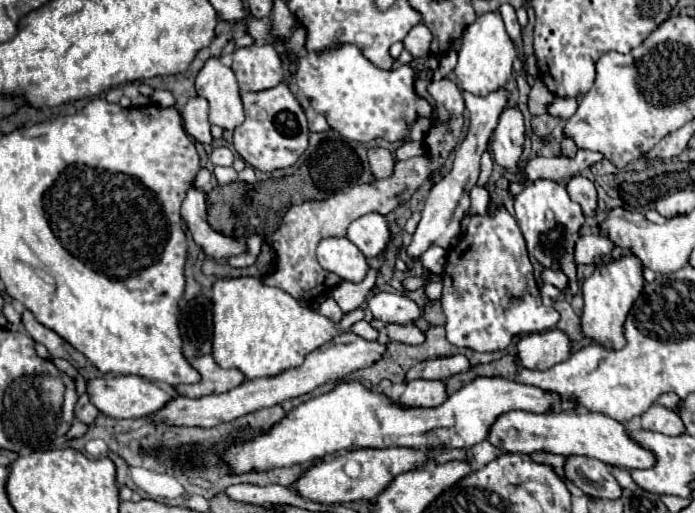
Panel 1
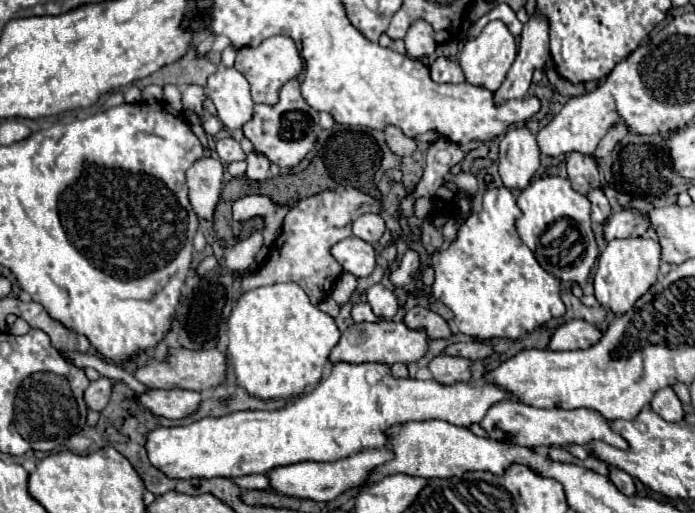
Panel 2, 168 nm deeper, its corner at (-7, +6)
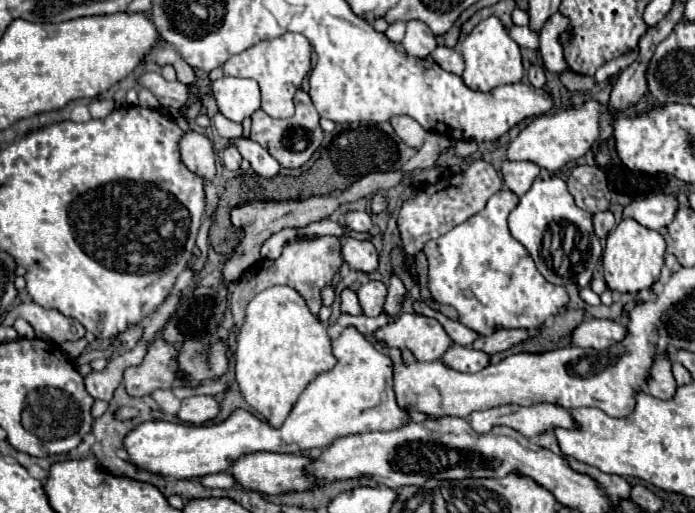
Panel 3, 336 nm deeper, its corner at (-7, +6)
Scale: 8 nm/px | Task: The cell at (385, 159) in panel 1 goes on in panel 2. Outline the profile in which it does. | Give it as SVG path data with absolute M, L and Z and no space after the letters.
M388 126L388 128L384 130L384 134L386 134L388 148L390 148L394 154L398 154L398 156L410 156L410 154L416 150L416 142L414 142L412 138L404 136L398 128Z

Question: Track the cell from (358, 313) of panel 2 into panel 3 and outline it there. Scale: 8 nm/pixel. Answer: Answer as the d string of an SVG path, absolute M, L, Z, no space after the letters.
M344 288L340 292L340 310L346 312L346 314L362 314L360 310L360 304L358 304L358 298L356 298L356 292L350 290L350 288Z

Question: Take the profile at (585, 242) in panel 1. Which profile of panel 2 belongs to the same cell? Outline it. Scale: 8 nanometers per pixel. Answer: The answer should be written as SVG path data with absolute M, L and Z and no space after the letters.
M620 210L610 216L610 220L602 228L602 236L606 242L612 238L636 238L642 236L650 228L644 214L636 210Z

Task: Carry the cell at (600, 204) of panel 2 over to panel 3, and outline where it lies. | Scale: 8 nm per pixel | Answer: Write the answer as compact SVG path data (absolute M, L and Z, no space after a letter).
M610 210L594 214L594 232L598 238L606 238L606 234L616 226L616 220Z

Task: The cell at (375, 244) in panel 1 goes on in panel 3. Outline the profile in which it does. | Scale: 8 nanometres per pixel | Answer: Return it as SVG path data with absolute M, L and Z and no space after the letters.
M348 212L346 214L346 226L354 232L368 232L372 228L372 220L370 220L370 214L368 212Z

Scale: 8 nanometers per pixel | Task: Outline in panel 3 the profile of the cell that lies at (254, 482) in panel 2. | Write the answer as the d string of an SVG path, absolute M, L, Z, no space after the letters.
M226 472L202 476L198 482L200 482L202 486L206 486L206 488L232 488L232 486L236 486L236 482L232 480L232 476L226 474Z

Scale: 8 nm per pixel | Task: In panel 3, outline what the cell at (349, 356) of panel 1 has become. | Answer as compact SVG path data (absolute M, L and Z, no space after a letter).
M400 314L390 324L374 332L374 340L382 340L388 346L410 348L416 360L438 360L452 344L446 330L434 318L420 314Z

